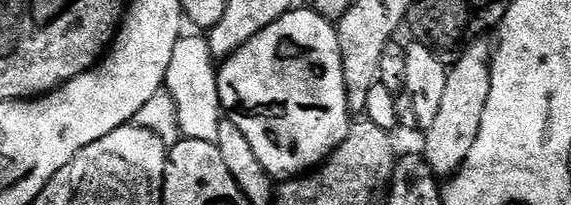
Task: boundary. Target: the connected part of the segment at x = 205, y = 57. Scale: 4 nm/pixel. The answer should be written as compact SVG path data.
M199 33L194 34L182 34L176 41L175 48L171 51L164 86L166 92L175 99L182 136L186 140L216 144L219 137L219 123L223 119L217 79L218 68L215 58L211 55L208 38Z

